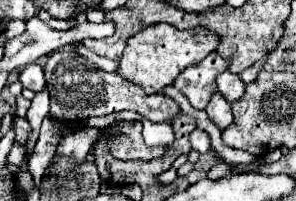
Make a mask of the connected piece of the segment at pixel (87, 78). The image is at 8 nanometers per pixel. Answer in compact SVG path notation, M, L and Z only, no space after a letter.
M61 50L49 54L45 64L45 80L47 90L51 94L51 114L57 120L85 120L91 116L105 116L111 112L135 110L151 122L169 122L175 114L181 112L169 96L147 96L139 86L135 88L129 82L123 82L113 72L103 72L101 68L97 68L87 58L75 52Z

